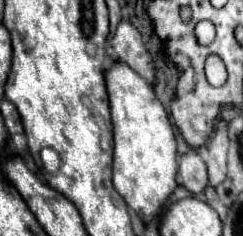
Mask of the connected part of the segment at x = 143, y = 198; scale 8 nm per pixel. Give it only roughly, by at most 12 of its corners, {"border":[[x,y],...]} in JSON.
{"border":[[105,72],[113,186],[141,220],[177,188],[177,142],[151,84]]}

